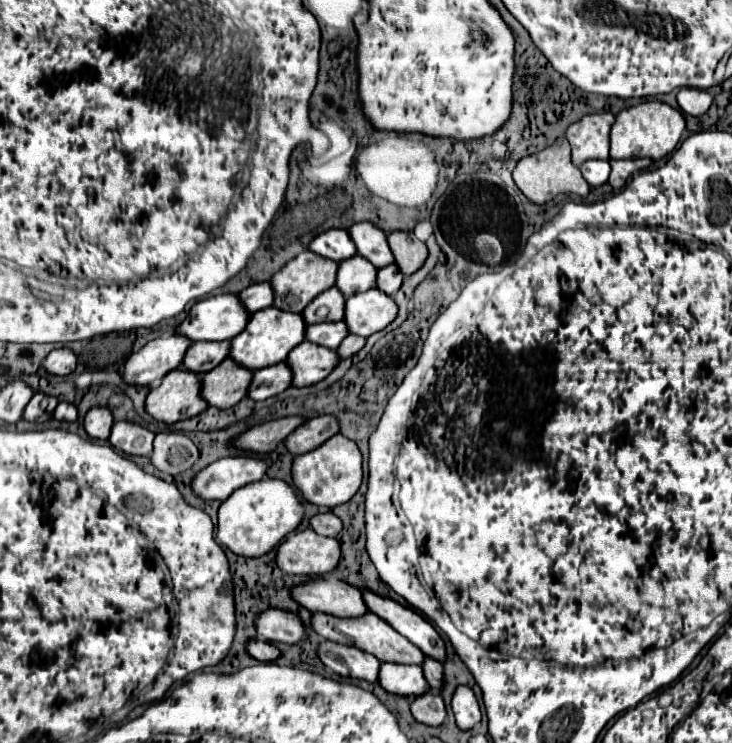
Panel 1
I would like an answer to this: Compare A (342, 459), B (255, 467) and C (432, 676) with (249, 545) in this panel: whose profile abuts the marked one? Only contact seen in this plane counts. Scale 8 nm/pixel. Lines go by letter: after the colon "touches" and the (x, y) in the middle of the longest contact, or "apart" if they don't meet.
A: touches (298, 491)
B: touches (242, 487)
C: apart

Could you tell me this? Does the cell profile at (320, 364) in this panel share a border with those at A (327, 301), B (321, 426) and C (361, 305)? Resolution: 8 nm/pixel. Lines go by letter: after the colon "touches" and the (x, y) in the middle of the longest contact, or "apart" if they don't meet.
A: apart
B: apart
C: apart

